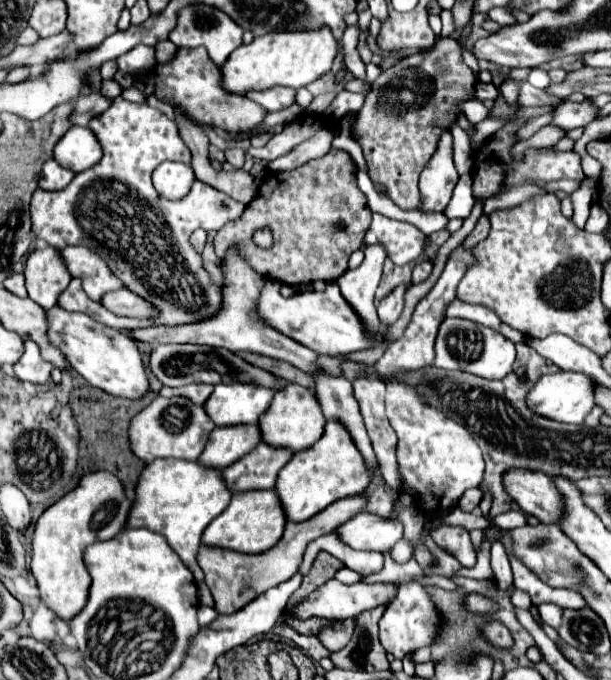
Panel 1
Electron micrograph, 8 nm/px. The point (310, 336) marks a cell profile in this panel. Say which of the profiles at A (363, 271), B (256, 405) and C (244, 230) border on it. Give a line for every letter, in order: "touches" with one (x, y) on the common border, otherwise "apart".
A: touches (354, 311)
B: apart
C: touches (274, 280)

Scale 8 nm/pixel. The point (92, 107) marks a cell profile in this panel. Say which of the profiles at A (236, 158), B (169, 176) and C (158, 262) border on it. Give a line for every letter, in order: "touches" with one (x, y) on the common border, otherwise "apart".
A: apart
B: apart
C: touches (99, 114)

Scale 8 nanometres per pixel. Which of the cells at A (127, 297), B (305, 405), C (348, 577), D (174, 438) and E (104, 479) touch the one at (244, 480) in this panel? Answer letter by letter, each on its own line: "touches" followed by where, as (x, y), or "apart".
A: apart
B: touches (277, 447)
C: apart
D: apart
E: apart

